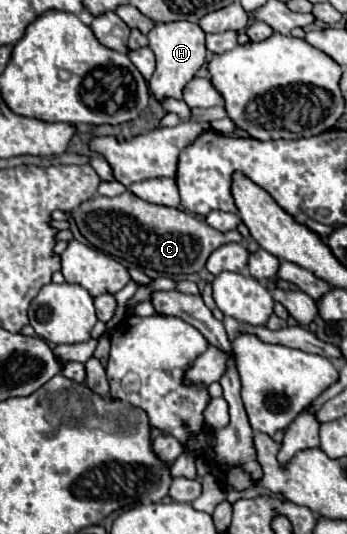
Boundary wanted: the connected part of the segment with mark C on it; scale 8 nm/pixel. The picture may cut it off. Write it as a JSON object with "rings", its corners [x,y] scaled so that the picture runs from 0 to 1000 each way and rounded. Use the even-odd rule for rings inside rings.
{"rings":[[[378,358],[337,369],[268,369],[210,391],[205,403],[245,448],[285,470],[372,489],[406,504],[441,504],[481,515],[573,511],[625,463],[666,451],[700,455],[689,433],[637,436],[533,395],[424,380]]]}

